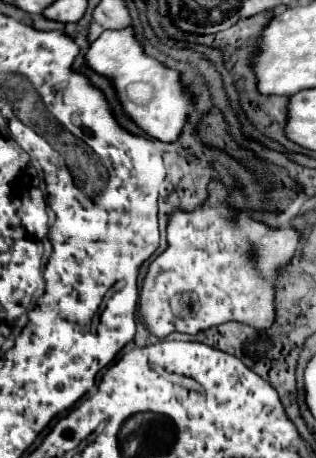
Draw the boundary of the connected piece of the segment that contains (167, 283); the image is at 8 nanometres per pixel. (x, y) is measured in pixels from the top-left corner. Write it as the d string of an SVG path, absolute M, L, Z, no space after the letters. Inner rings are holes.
M211 183L209 193L203 209L193 213L175 211L171 215L166 228L167 248L149 265L139 311L147 329L157 337L167 337L173 331L195 335L227 321L247 323L255 329L267 329L274 323L275 281L294 256L299 235L293 229L269 229L251 221L245 211L231 221L227 215L233 215L233 205L243 203L241 195L229 195L221 183ZM177 293L197 295L199 309L195 317L179 319L173 315L169 301Z

